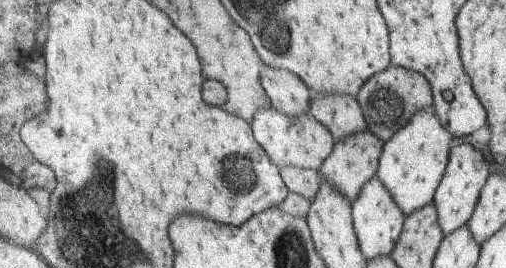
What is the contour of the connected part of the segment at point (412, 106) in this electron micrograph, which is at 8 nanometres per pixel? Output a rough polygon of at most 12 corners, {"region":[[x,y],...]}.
{"region":[[394,65],[357,98],[384,143],[419,111],[434,109],[424,74]]}

